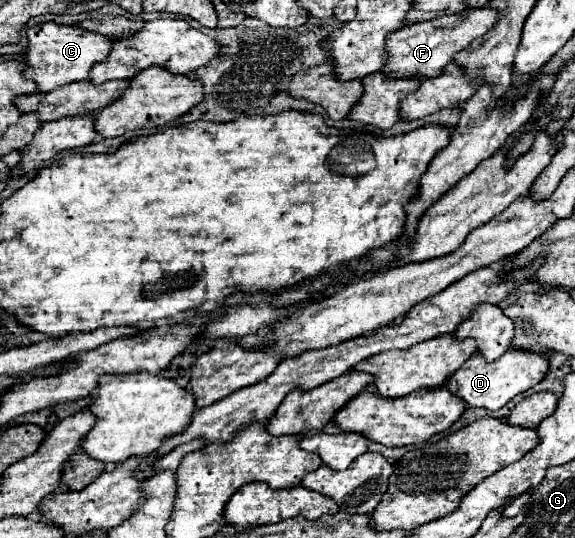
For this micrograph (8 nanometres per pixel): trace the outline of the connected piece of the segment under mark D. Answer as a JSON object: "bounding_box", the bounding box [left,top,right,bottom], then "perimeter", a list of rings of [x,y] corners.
{"bounding_box":[446,349,550,411],"perimeter":[[[510,349],[500,359],[488,363],[488,361],[484,361],[484,357],[480,353],[474,353],[458,369],[458,373],[454,373],[450,377],[450,381],[446,381],[446,387],[454,395],[464,399],[464,403],[468,407],[486,407],[486,409],[494,411],[494,409],[504,407],[518,393],[524,393],[524,391],[532,389],[536,383],[540,383],[550,369],[548,357],[550,357],[550,353],[524,353],[524,349]]]}

